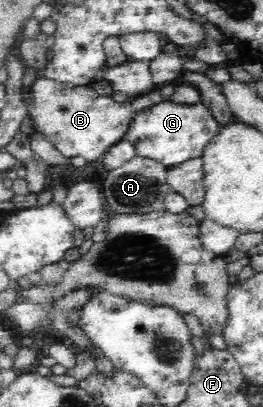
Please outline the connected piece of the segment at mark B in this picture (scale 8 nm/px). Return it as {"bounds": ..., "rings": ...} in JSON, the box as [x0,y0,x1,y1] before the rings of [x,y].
{"bounds":[28,76,165,163],"rings":[[[45,76],[35,78],[31,95],[28,117],[33,121],[35,131],[43,133],[65,158],[79,155],[87,163],[101,159],[123,139],[137,111],[165,100],[156,88],[137,96],[132,102],[121,103],[113,100],[112,96],[96,94],[91,85],[73,86]]]}

